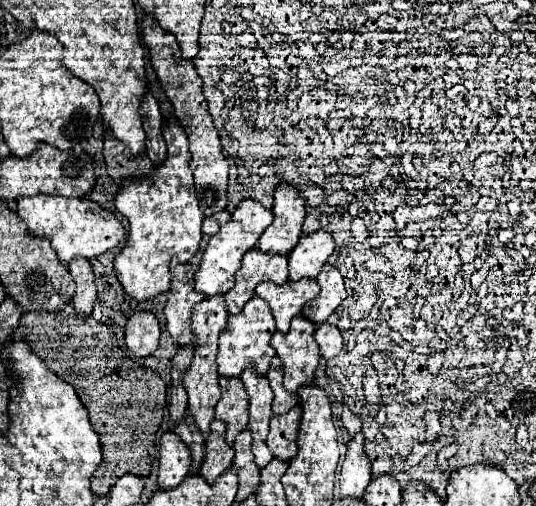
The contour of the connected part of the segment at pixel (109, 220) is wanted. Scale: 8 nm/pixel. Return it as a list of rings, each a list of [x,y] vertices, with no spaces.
[[[45,194],[23,196],[17,200],[17,214],[35,236],[51,238],[51,246],[55,248],[63,264],[69,264],[77,256],[89,260],[97,258],[99,254],[115,248],[125,236],[123,224],[111,212],[107,212],[89,198],[63,198]]]

